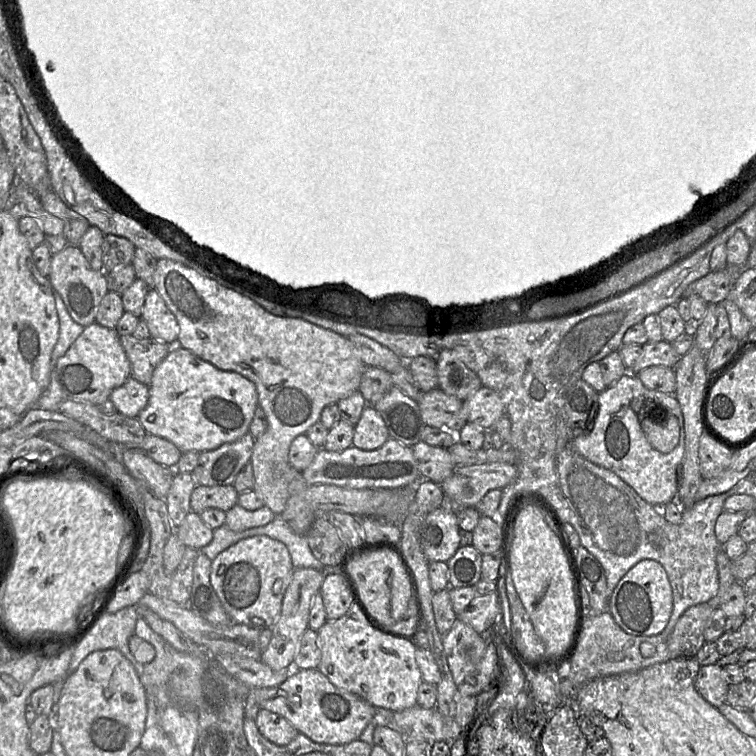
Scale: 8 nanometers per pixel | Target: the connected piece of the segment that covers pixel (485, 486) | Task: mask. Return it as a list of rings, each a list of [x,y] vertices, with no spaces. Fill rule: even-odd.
[[[499,462],[456,466],[440,486],[457,504],[476,507],[490,490],[503,489],[511,484],[517,473],[515,465]]]

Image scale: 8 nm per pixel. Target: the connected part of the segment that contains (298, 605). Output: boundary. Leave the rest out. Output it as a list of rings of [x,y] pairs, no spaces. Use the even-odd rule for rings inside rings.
[[[304,567],[294,568],[291,582],[282,600],[281,612],[270,628],[272,637],[260,657],[260,660],[272,670],[279,671],[293,664],[294,658],[299,651],[301,637],[309,627],[308,617],[313,597],[320,590],[322,582],[322,570]]]

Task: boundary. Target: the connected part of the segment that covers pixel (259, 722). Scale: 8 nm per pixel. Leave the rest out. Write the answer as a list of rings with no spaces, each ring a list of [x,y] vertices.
[[[260,708],[255,722],[259,732],[272,743],[284,746],[297,735],[296,728],[284,717],[265,708]]]

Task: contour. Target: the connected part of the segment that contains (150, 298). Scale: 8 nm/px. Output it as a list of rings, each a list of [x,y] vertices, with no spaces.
[[[153,289],[148,290],[141,318],[153,339],[171,344],[178,338],[180,328],[175,315]]]

